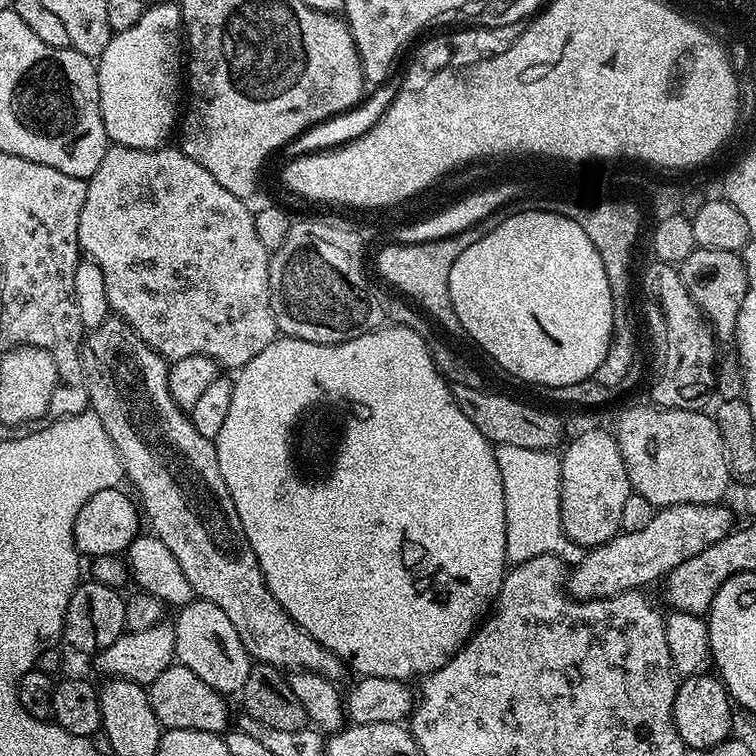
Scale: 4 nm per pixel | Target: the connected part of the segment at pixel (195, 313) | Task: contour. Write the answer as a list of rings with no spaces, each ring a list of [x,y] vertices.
[[[112,144],[106,150],[98,170],[87,179],[86,202],[82,206],[82,214],[78,218],[78,238],[80,239],[80,250],[85,257],[88,256],[96,263],[100,271],[100,280],[104,283],[104,296],[108,299],[111,311],[126,321],[158,355],[171,362],[190,358],[191,356],[211,356],[217,364],[225,369],[233,368],[239,370],[250,362],[266,346],[270,346],[278,338],[276,319],[270,306],[270,290],[268,289],[268,261],[270,253],[258,234],[254,230],[254,212],[245,201],[238,199],[226,186],[221,186],[214,179],[210,170],[198,166],[194,158],[190,158],[179,147],[161,146],[159,148],[131,148],[121,144]]]

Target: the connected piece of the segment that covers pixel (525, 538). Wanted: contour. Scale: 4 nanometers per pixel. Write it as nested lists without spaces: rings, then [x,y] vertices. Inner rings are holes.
[[[495,445],[498,470],[502,474],[502,494],[506,510],[506,554],[509,565],[530,562],[530,558],[556,556],[565,565],[575,566],[582,562],[585,548],[576,544],[562,530],[560,509],[560,456],[552,450],[526,450],[526,446]]]

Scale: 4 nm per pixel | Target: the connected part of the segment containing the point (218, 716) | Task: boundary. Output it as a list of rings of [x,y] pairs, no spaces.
[[[174,662],[158,678],[147,685],[148,701],[158,718],[161,729],[167,730],[202,730],[203,732],[214,732],[224,734],[229,731],[228,704],[223,695],[215,692],[194,670],[190,670],[184,664]]]

